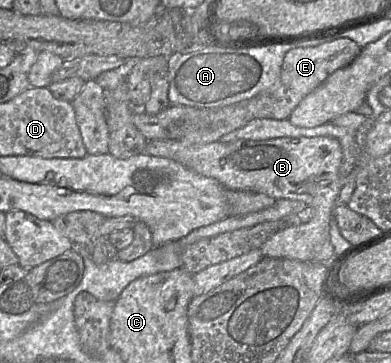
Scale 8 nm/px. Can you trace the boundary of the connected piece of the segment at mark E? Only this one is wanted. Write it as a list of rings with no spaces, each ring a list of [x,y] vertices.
[[[339,38],[316,46],[292,48],[284,56],[280,79],[273,87],[238,103],[207,109],[205,117],[189,118],[188,125],[184,121],[177,121],[169,126],[167,139],[191,145],[207,144],[219,141],[223,135],[242,128],[254,119],[288,119],[293,109],[306,95],[334,71],[350,64],[359,55],[361,49],[349,38]]]

